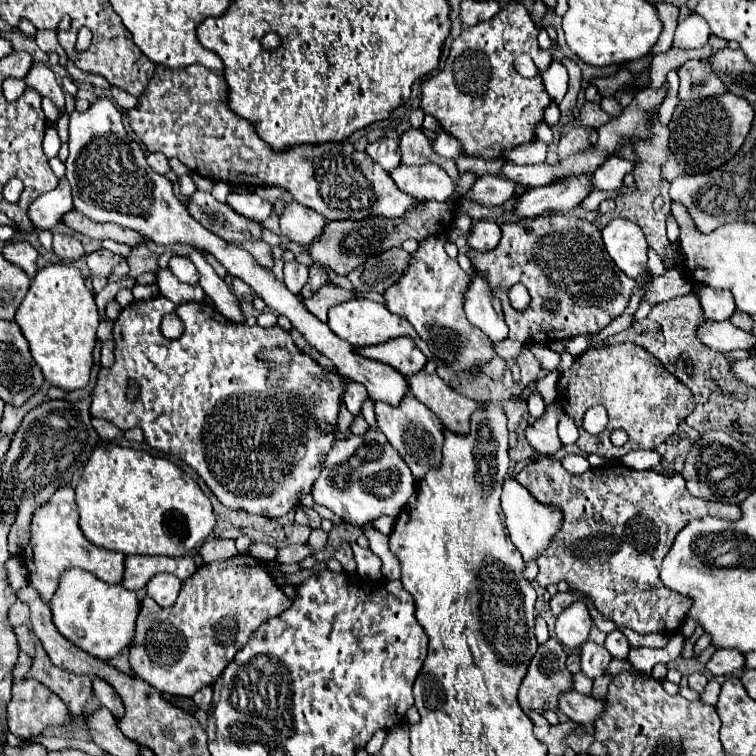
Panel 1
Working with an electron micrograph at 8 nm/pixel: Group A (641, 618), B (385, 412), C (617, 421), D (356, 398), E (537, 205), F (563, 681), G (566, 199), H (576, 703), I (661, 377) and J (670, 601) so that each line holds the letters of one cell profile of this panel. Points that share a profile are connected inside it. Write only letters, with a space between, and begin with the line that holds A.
A J
B
C I
D
E G
F
H

